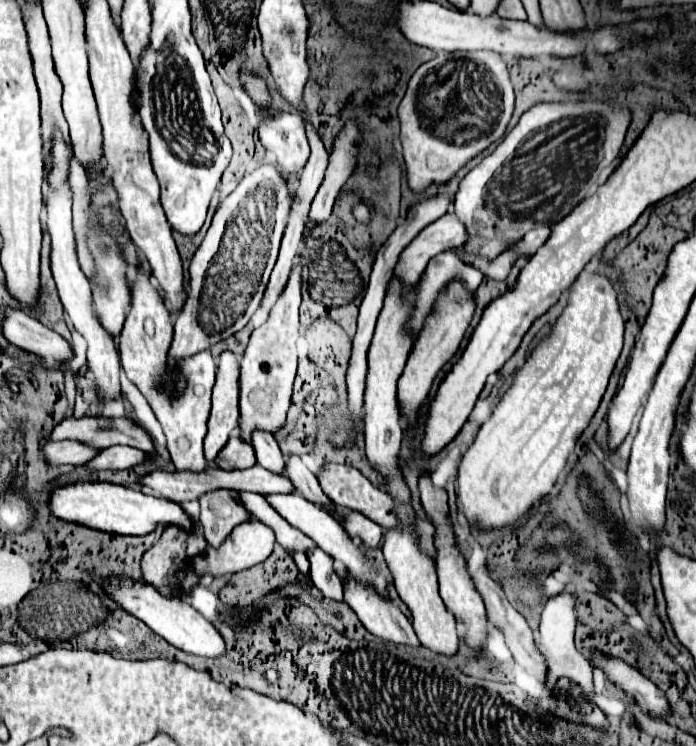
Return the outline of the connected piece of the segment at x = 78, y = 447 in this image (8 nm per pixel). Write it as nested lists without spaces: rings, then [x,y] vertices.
[[[60,441],[60,443],[46,443],[44,447],[44,461],[48,467],[54,465],[84,465],[86,461],[90,461],[98,451],[92,447],[84,447],[82,443],[74,443],[74,441]]]

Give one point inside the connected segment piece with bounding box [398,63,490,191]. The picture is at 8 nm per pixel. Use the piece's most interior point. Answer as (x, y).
(428, 159)

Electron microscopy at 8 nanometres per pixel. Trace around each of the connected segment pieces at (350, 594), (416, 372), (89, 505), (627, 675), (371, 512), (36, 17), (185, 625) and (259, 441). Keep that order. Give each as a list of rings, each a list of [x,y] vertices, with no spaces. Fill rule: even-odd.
[[[354,579],[344,583],[344,601],[354,609],[362,625],[376,637],[386,639],[394,645],[420,647],[420,641],[412,629],[412,623],[392,605],[392,601],[382,599],[368,591]]]
[[[454,281],[440,295],[440,299],[436,303],[436,311],[432,311],[432,317],[428,317],[428,321],[424,323],[424,329],[420,331],[418,341],[416,341],[416,345],[408,357],[406,369],[404,369],[402,377],[398,379],[398,403],[400,403],[400,411],[404,413],[408,423],[416,421],[416,411],[422,405],[422,401],[428,397],[428,391],[432,387],[436,373],[456,353],[456,349],[464,337],[464,331],[470,325],[474,307],[476,307],[474,295],[466,293],[460,281]]]
[[[76,483],[56,489],[50,499],[50,509],[60,519],[120,535],[148,535],[156,529],[166,529],[168,525],[184,527],[184,531],[196,529],[196,519],[188,515],[180,503],[114,483]]]
[[[598,649],[592,651],[590,661],[592,661],[592,667],[604,671],[604,675],[614,685],[618,685],[622,691],[628,691],[648,711],[650,717],[656,719],[662,715],[670,715],[670,705],[666,697],[662,697],[660,689],[648,677],[644,677],[636,667],[628,665],[620,657],[606,655]]]
[[[324,463],[324,467],[316,473],[316,477],[318,477],[322,491],[328,493],[336,505],[356,509],[386,529],[394,529],[396,523],[400,523],[400,517],[396,511],[396,501],[392,499],[392,495],[388,495],[384,489],[372,485],[358,469],[348,467],[348,465],[338,465],[338,463]]]
[[[28,7],[28,11],[22,11],[24,17],[24,25],[26,25],[26,33],[28,33],[28,45],[33,62],[34,76],[38,91],[40,91],[40,115],[42,115],[42,135],[44,135],[44,157],[48,157],[48,147],[50,147],[50,133],[54,127],[58,127],[66,139],[68,139],[68,123],[64,119],[62,107],[60,107],[60,99],[62,99],[62,83],[54,69],[52,58],[50,37],[48,37],[48,29],[46,29],[46,21],[42,15],[42,7]]]
[[[114,577],[114,579],[110,579],[110,583],[108,581],[104,583],[104,589],[116,603],[120,603],[128,613],[132,613],[134,617],[144,621],[154,633],[158,633],[170,645],[174,645],[190,655],[204,657],[204,659],[226,657],[226,643],[224,643],[222,635],[218,633],[218,629],[188,603],[184,603],[180,599],[162,597],[154,587],[150,587],[142,581],[138,581],[138,585],[134,585],[130,579]]]
[[[254,431],[252,433],[252,447],[256,451],[258,465],[272,473],[284,473],[284,457],[282,451],[274,439],[274,435],[268,435],[268,431]]]

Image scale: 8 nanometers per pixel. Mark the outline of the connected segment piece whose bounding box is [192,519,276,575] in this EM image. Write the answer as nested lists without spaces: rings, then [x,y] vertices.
[[[250,519],[250,521],[244,521],[244,523],[236,525],[234,531],[228,535],[228,539],[220,545],[218,551],[212,549],[212,547],[208,547],[204,559],[202,557],[200,559],[198,557],[192,559],[192,567],[200,575],[216,575],[216,573],[228,575],[228,573],[238,573],[238,571],[242,571],[246,567],[258,565],[260,561],[268,559],[268,555],[274,549],[274,543],[276,543],[276,535],[274,535],[272,527],[268,527],[266,523],[260,523],[258,519]]]

